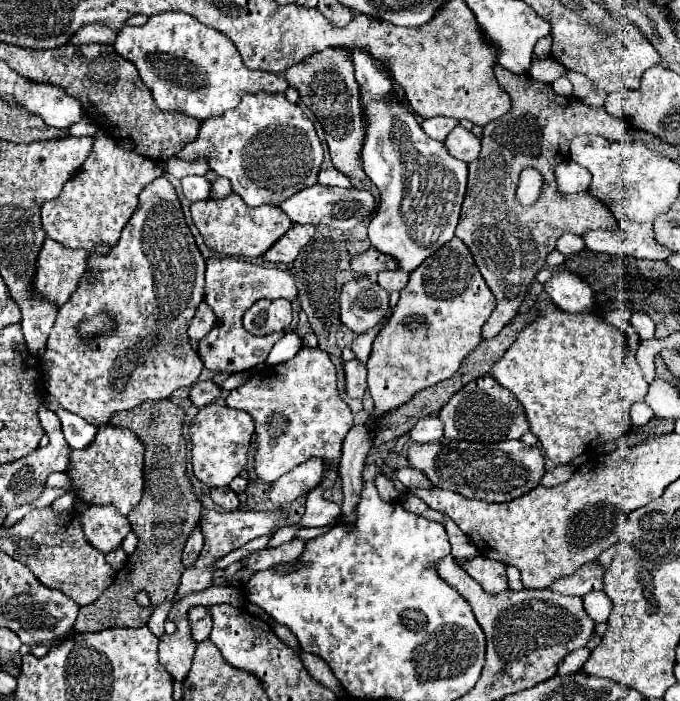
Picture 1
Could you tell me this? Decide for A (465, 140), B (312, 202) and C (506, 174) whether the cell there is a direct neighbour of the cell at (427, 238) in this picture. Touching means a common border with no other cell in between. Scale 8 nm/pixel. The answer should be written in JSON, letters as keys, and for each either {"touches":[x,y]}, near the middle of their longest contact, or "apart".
{"A":{"touches":[450,151]},"B":{"touches":[377,211]},"C":{"touches":[463,199]}}

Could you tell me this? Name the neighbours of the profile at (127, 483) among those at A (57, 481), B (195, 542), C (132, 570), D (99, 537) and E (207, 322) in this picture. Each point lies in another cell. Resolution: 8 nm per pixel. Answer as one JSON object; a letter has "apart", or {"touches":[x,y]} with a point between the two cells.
{"A":{"touches":[71,479]},"B":"apart","C":{"touches":[142,459]},"D":{"touches":[113,505]},"E":"apart"}

